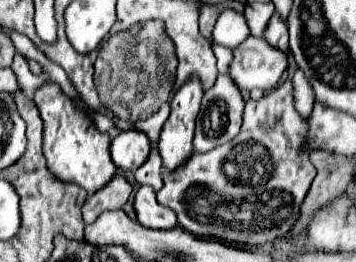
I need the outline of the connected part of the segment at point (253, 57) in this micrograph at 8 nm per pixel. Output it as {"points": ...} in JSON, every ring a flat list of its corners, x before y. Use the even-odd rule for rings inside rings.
{"points":[[249,36,233,50,229,76,239,90,273,90,287,68,287,54,269,46,263,38]]}

